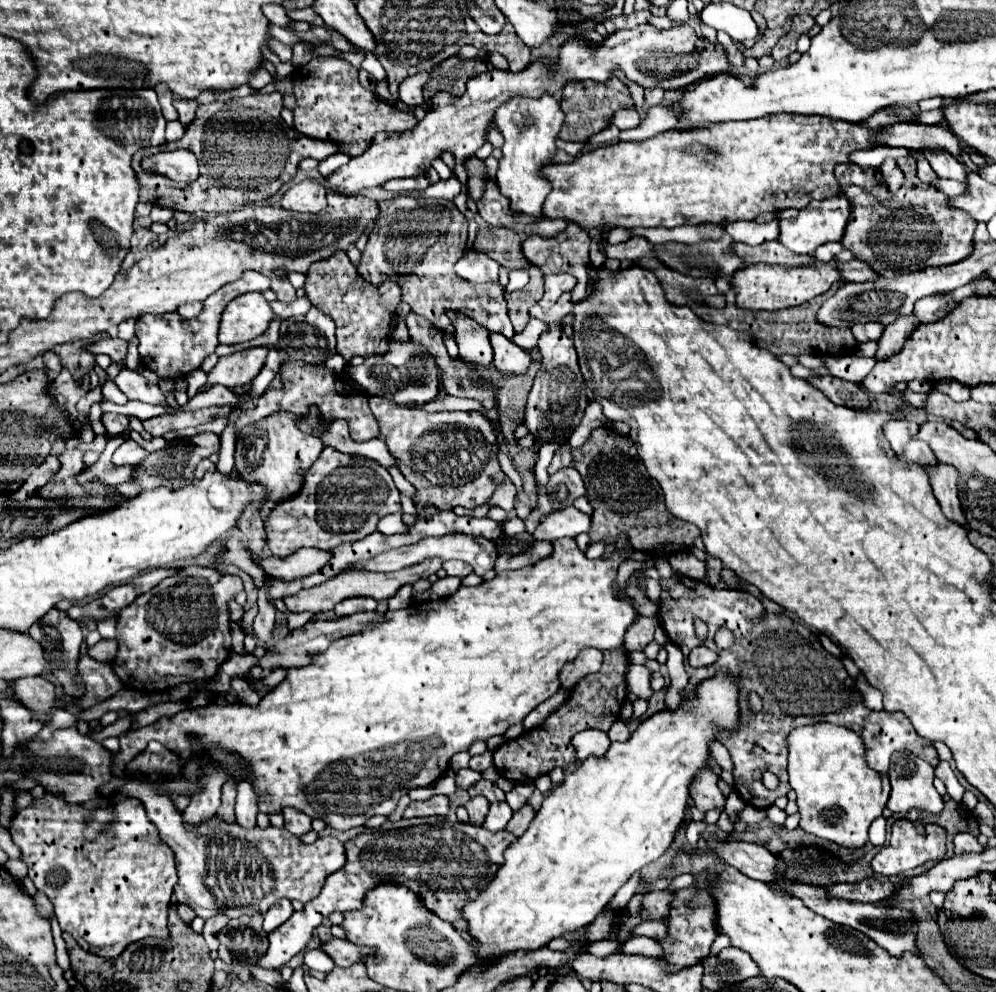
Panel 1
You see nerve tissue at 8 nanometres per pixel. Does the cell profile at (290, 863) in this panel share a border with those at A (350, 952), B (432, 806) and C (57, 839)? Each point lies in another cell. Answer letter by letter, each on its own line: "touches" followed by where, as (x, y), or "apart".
A: apart
B: apart
C: touches (157, 834)

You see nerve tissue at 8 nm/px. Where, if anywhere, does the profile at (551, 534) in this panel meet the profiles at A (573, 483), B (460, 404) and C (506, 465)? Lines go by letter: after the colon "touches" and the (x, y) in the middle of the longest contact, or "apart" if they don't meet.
A: touches (563, 507)
B: apart
C: apart

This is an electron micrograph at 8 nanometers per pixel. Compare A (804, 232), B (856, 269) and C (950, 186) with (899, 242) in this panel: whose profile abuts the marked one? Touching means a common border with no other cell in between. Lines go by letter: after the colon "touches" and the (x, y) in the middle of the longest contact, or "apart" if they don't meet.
A: touches (851, 214)
B: touches (868, 265)
C: touches (938, 190)

